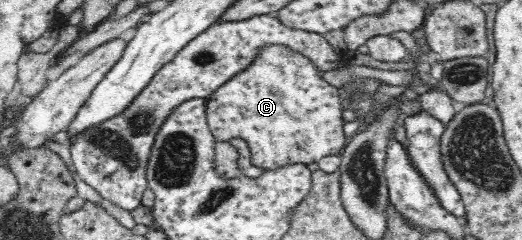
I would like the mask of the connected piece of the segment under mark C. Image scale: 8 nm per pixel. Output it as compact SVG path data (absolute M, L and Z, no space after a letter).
M265 46L255 58L255 61L245 71L234 75L226 84L223 84L206 99L206 120L217 142L230 141L235 138L245 140L251 150L252 162L264 171L281 167L281 165L287 165L287 163L304 163L305 165L315 167L317 162L323 159L323 157L340 154L348 140L343 134L343 124L345 121L342 118L342 110L345 103L339 93L338 87L333 87L323 80L321 73L311 64L310 59L287 49L285 46Z

